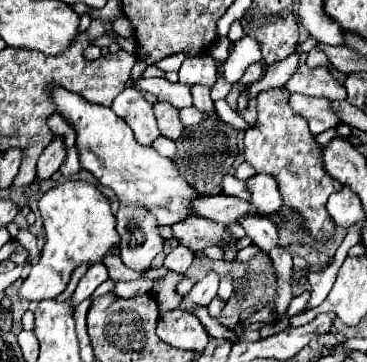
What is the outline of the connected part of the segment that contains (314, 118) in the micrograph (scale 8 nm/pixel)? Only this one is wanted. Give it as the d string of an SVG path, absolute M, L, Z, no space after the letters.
M291 92L289 104L293 110L303 114L307 118L311 132L317 136L329 128L337 128L341 124L339 116L331 110L331 100L327 98L311 98L311 96L299 96Z

